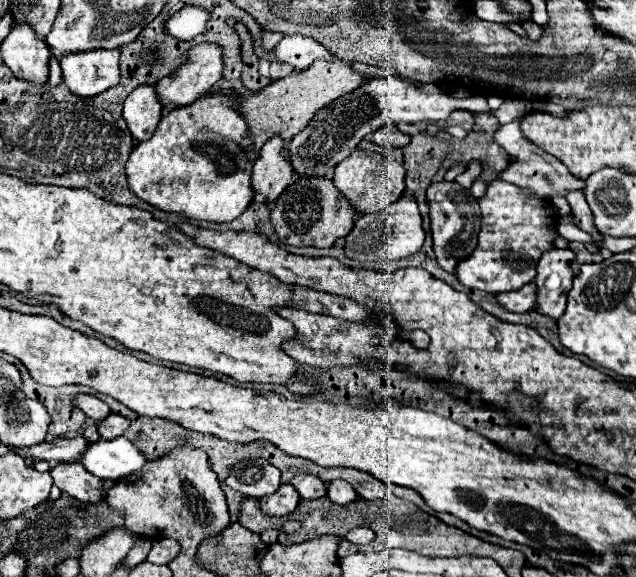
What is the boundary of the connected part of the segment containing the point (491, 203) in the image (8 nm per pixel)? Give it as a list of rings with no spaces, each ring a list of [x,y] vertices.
[[[494,180],[486,196],[478,200],[482,212],[482,226],[478,234],[478,246],[472,252],[472,258],[466,258],[456,268],[458,280],[472,290],[482,290],[490,294],[518,290],[520,286],[532,282],[536,276],[536,262],[540,254],[552,248],[556,232],[556,216],[552,214],[552,206],[548,202],[540,202],[532,198],[524,190],[516,190],[516,186]]]

